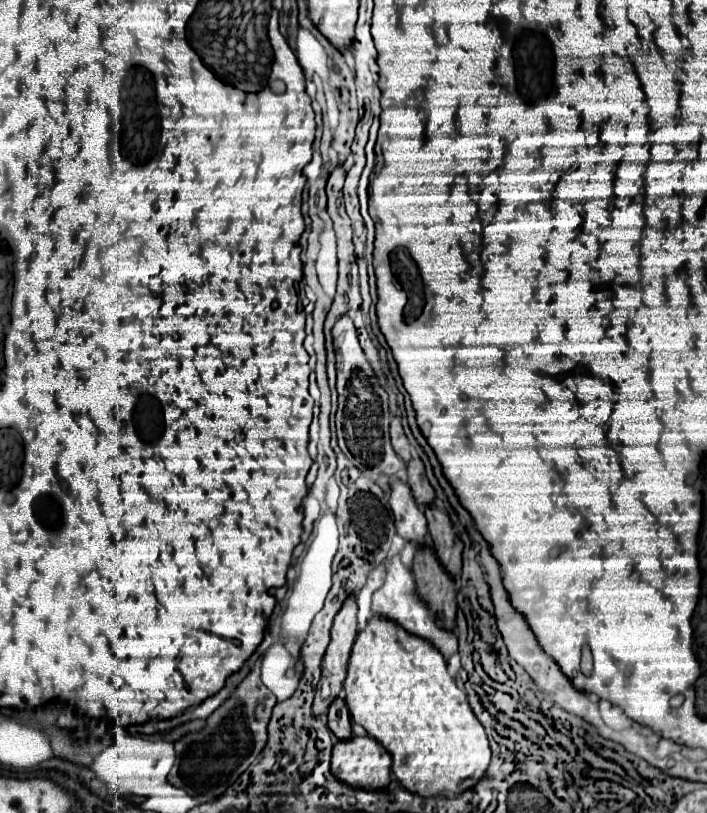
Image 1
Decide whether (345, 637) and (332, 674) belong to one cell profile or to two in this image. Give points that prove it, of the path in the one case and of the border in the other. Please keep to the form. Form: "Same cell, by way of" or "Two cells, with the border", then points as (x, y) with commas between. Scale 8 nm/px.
Same cell, by way of (335, 656)

